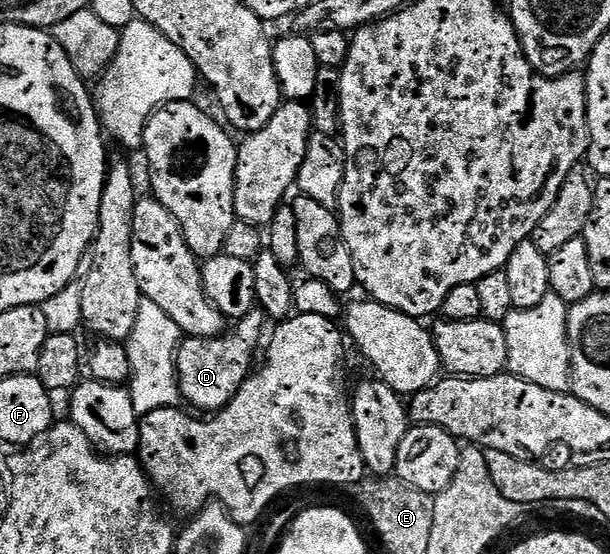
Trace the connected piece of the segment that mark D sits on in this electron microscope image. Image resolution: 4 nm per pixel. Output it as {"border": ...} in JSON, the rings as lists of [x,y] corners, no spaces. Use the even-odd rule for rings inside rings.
{"border":[[[257,308],[235,323],[236,331],[233,334],[228,332],[219,338],[185,337],[176,353],[176,375],[180,381],[181,399],[200,410],[212,410],[208,412],[219,412],[226,404],[230,404],[248,375],[253,373],[252,357],[259,346],[261,349],[265,337],[264,325],[264,311]]]}

